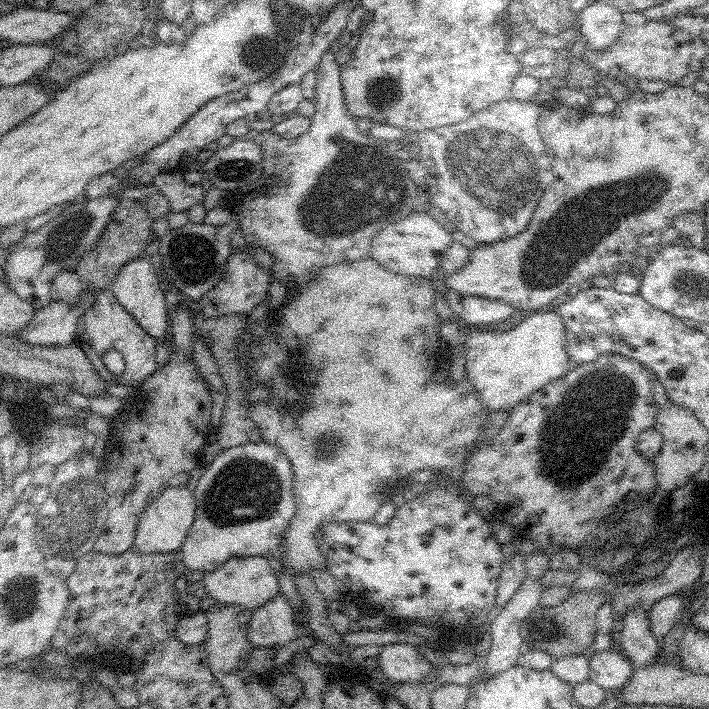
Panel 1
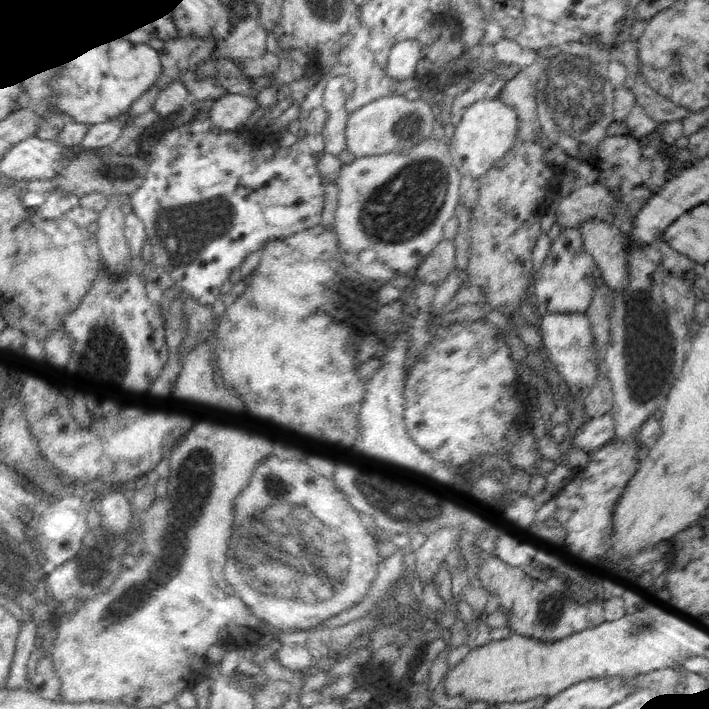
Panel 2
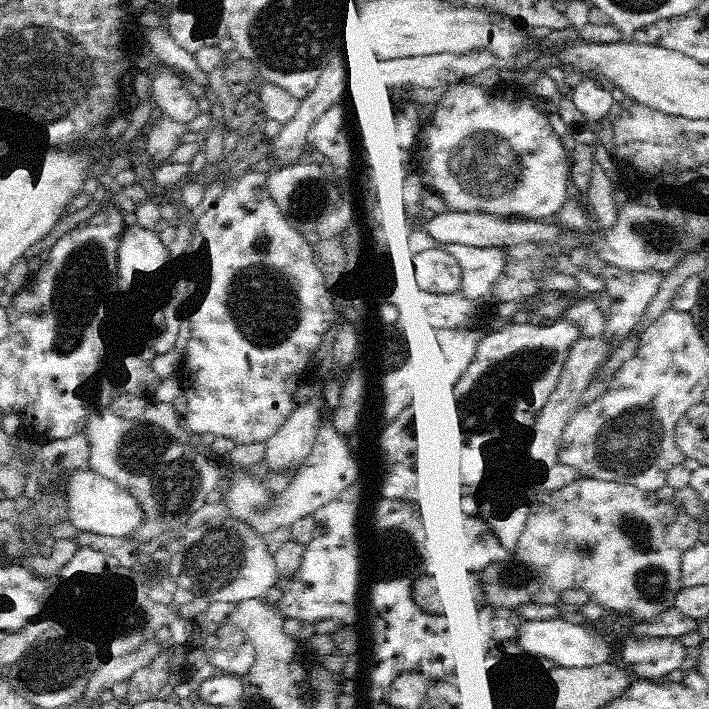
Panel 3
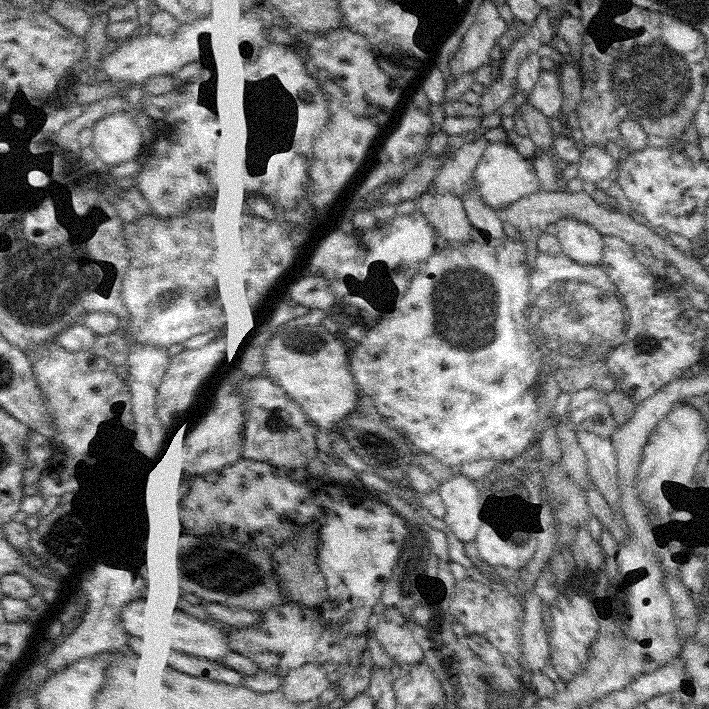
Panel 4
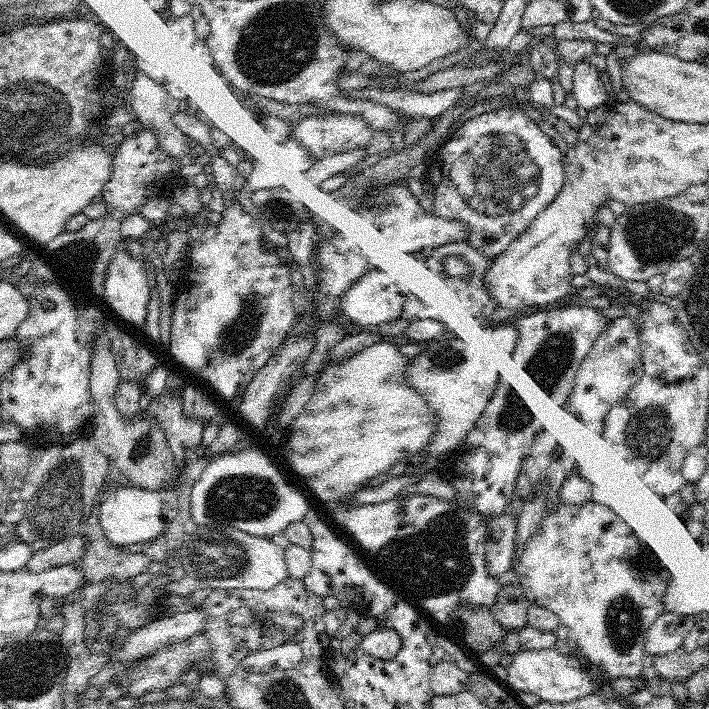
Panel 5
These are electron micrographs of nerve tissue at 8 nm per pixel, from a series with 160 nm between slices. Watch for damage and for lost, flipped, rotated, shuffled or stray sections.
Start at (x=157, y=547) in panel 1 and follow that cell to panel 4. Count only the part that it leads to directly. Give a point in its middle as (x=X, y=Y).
(x=670, y=457)

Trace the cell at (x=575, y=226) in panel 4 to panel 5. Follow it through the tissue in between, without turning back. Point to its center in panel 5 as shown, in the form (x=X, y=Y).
(x=127, y=286)

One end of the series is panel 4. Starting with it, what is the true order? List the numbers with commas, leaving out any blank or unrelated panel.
4, 3, 5, 2, 1

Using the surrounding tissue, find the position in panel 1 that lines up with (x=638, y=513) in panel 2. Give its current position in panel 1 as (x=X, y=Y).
(x=145, y=110)

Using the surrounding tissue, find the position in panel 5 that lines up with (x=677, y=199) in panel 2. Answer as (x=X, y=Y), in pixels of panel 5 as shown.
(x=15, y=348)

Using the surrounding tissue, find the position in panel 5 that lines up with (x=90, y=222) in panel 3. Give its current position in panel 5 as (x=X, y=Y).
(x=68, y=241)

